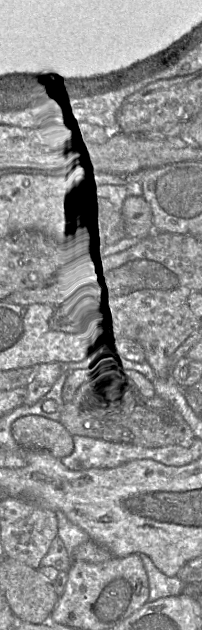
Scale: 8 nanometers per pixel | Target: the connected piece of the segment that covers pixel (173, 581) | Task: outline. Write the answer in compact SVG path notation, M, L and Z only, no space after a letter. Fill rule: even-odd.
M138 554L143 563L148 576L149 598L148 602L156 601L160 598L181 595L185 583L177 576L168 577L163 574L145 554Z

